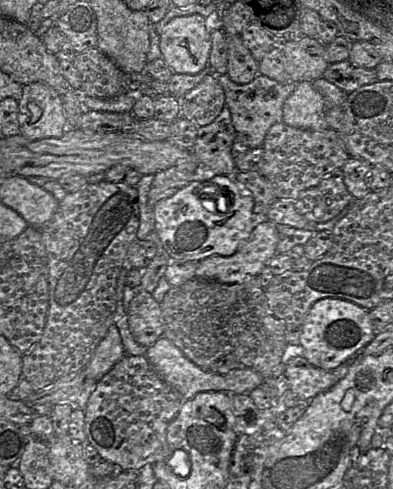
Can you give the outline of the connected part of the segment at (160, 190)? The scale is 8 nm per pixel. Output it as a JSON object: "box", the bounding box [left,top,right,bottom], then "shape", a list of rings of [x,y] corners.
{"box":[149,166,195,206],"shape":[[[171,166],[154,174],[149,199],[150,206],[155,206],[160,200],[174,195],[181,188],[193,181],[195,171],[185,167]]]}

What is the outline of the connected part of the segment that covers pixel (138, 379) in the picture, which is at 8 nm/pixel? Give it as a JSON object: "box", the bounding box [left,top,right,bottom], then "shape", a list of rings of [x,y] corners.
{"box":[84,355,186,471],"shape":[[[125,355],[97,382],[84,409],[87,443],[97,450],[103,460],[119,465],[123,471],[139,471],[145,465],[167,461],[172,457],[166,444],[167,428],[186,401],[180,392],[159,376],[146,355]]]}

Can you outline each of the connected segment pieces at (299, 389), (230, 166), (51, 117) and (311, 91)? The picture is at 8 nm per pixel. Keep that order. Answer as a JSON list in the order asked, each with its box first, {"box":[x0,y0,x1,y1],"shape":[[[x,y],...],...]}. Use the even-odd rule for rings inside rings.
[{"box":[285,357,349,400],"shape":[[[294,357],[285,364],[285,375],[290,390],[299,399],[311,400],[333,387],[347,374],[348,368],[349,366],[341,364],[327,371],[312,365],[304,357]]]},{"box":[192,105,239,175],"shape":[[[225,105],[212,123],[199,127],[192,151],[215,174],[235,175],[239,171],[235,166],[231,148],[236,136],[230,110]]]},{"box":[18,82,68,140],"shape":[[[33,82],[23,86],[22,97],[18,101],[20,133],[29,140],[59,138],[68,130],[61,96],[43,82]],[[30,103],[42,110],[40,119],[30,123]]]},{"box":[283,82,329,130],"shape":[[[312,82],[297,83],[295,90],[283,105],[283,123],[301,129],[325,130],[329,128],[326,121],[326,109],[321,94],[313,87]]]}]

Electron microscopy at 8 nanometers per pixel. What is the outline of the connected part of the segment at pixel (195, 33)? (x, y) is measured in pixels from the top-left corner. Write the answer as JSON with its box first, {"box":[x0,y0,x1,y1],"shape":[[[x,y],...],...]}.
{"box":[160,14,210,74],"shape":[[[200,14],[171,19],[160,34],[162,58],[174,73],[197,74],[208,64],[210,22]]]}

